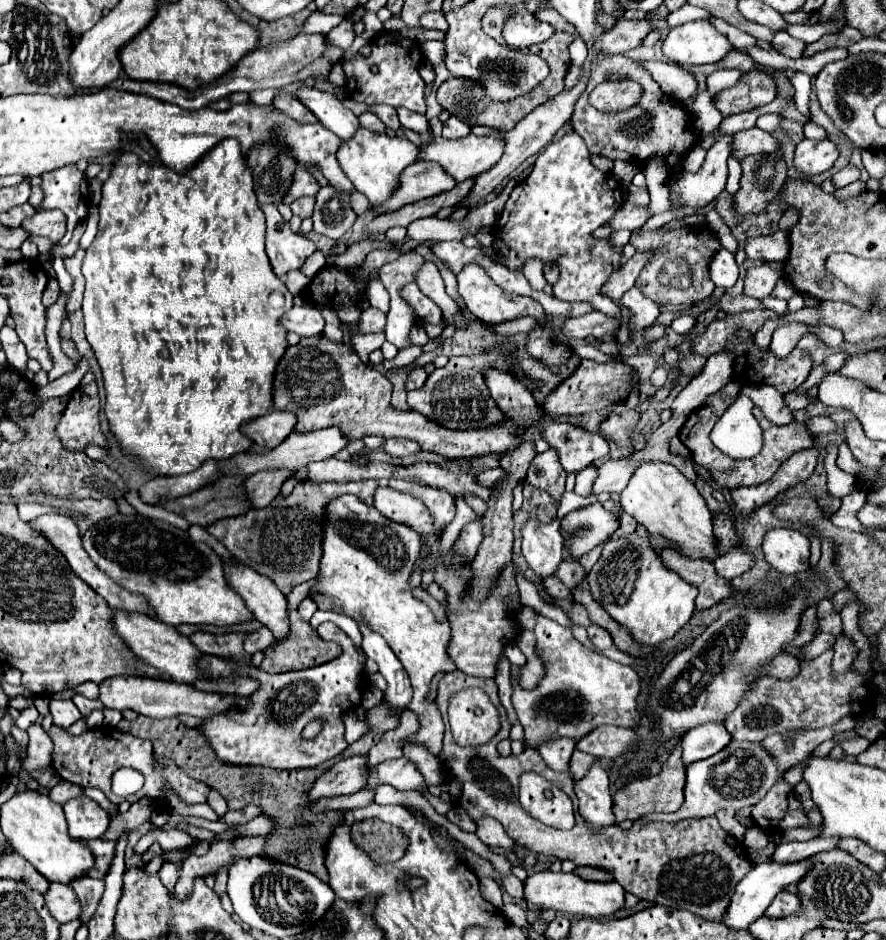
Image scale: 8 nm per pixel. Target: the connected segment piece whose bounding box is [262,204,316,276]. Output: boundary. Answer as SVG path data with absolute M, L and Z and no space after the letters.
M264 206L266 214L266 254L276 276L300 268L304 260L316 250L316 244L302 234L292 232L290 224L280 216L276 206Z

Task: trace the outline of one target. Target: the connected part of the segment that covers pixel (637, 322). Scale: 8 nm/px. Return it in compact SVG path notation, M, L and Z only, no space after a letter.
M636 286L630 288L622 296L620 302L628 302L632 314L634 314L634 320L630 320L630 328L636 328L636 330L646 330L648 326L652 326L660 314L658 306L652 300L648 300L646 296L642 296L642 292Z

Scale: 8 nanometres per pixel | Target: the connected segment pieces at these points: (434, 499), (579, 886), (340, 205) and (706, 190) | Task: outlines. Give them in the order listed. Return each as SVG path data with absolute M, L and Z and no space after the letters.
M390 480L388 482L390 488L398 490L398 492L406 492L406 494L412 494L416 496L418 500L422 500L426 504L426 508L430 510L430 516L434 520L434 530L440 534L452 520L454 520L454 498L450 492L444 492L444 490L436 490L436 488L426 488L426 486L420 486L416 482L406 482L406 480Z
M536 872L524 880L524 898L526 904L532 904L536 908L548 908L562 914L580 914L586 918L600 918L610 916L624 904L624 888L614 884L588 884L586 880L580 880L576 874L566 872Z
M324 186L316 196L316 208L312 220L314 230L318 234L338 240L350 230L350 226L356 220L356 214L350 208L350 198L346 194L338 192L332 186Z
M716 128L710 136L714 138L714 144L710 146L708 156L706 156L706 162L704 162L704 166L700 168L700 172L696 172L696 174L680 172L680 174L672 176L672 180L668 182L668 186L672 186L672 188L680 194L680 202L682 202L682 206L680 206L678 210L668 210L668 212L664 212L664 214L658 214L658 216L650 218L650 220L648 220L650 224L648 224L646 230L656 230L656 228L660 228L662 224L666 224L666 222L670 222L670 220L682 218L684 214L694 214L698 208L710 204L710 202L712 202L712 200L724 190L724 186L726 186L726 178L728 178L728 166L726 166L726 160L728 160L728 156L732 154L734 134L724 134L724 132L720 132L720 128Z

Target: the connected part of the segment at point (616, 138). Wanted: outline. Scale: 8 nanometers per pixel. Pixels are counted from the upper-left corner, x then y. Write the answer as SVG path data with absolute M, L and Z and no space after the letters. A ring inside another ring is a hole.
M598 56L588 88L576 102L572 124L574 124L574 130L584 138L590 154L600 154L610 160L624 160L624 162L640 164L640 166L654 160L658 164L666 164L668 174L674 174L678 166L682 166L684 154L698 142L698 130L694 128L690 116L692 114L686 110L686 106L682 106L680 102L664 94L660 86L652 80L650 72L642 68L640 64L636 64L636 60L630 60L626 56ZM604 80L638 82L644 88L640 102L620 112L602 112L592 108L588 104L588 96Z

